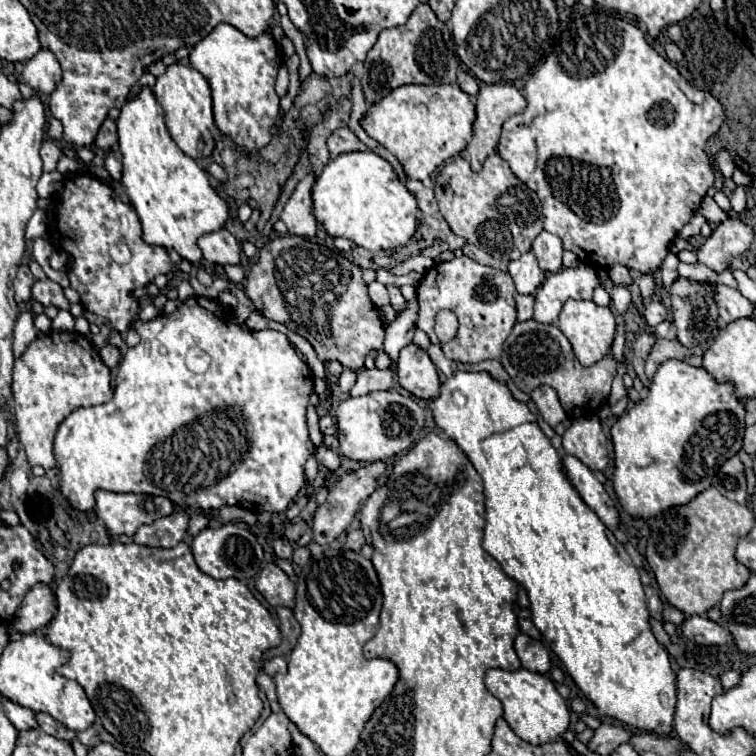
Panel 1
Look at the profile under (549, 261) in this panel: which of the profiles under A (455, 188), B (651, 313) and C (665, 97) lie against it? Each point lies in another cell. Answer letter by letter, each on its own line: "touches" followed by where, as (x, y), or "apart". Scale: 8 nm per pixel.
A: touches (534, 239)
B: apart
C: touches (555, 235)

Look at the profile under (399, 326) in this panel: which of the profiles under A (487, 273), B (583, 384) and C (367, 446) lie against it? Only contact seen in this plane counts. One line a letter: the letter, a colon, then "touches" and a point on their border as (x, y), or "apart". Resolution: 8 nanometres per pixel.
A: touches (417, 312)
B: apart
C: apart

